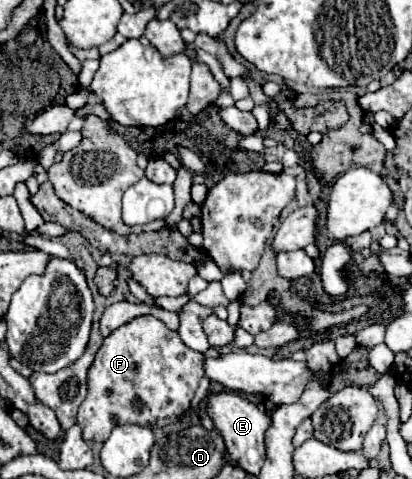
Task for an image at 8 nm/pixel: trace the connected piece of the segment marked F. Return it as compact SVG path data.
M144 314L136 316L128 324L116 328L104 338L94 362L88 368L88 394L78 408L78 426L82 426L82 436L86 442L104 442L112 428L118 424L140 424L156 426L158 420L168 416L180 416L190 408L190 400L202 380L202 354L188 348L178 332L170 330L162 320Z

